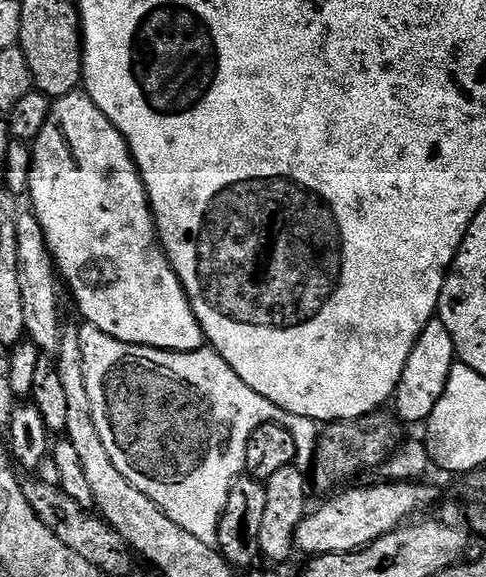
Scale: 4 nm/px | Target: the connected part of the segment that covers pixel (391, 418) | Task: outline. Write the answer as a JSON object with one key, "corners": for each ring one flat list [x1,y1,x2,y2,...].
{"corners":[[375,412,366,418,358,418,355,422,335,422,327,425,326,430,322,434,322,439,318,442,318,447,314,450,314,478,312,474,312,486,318,490,334,490,337,486,339,488,345,487,354,477,357,476,361,470,370,470,381,467,384,462,396,450,398,450,400,443,403,441,402,430,399,419,393,413,386,414,387,412]]}

